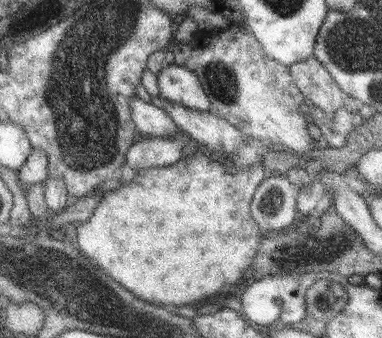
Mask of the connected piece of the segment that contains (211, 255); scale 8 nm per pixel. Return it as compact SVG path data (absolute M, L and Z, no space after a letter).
M196 150L192 155L186 155L180 158L176 163L162 167L136 168L133 177L127 182L124 181L120 186L116 185L114 190L108 190L90 218L85 222L79 223L76 227L76 247L83 255L88 255L90 259L96 261L98 267L102 267L106 271L106 275L110 275L114 281L118 281L124 289L132 291L136 297L154 303L154 305L193 305L196 301L204 301L206 297L213 296L226 291L226 287L234 285L238 279L242 279L242 275L246 273L246 269L253 263L253 258L257 252L257 247L260 243L260 238L265 233L256 225L252 219L249 205L258 187L258 184L264 179L263 167L258 161L250 160L242 162L235 170L227 170L220 164L214 156L206 156Z

